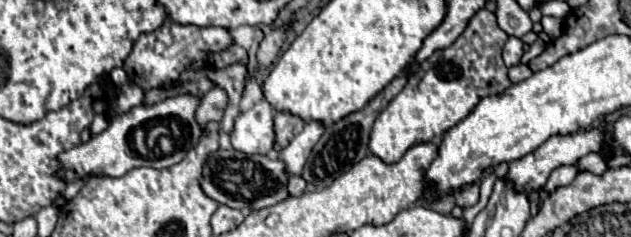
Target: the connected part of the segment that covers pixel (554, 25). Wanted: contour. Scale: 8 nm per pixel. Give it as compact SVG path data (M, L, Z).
M544 16L540 24L544 26L544 32L546 32L550 38L558 38L558 36L562 34L562 24L564 24L564 20L562 20L562 18L550 18L550 16Z

